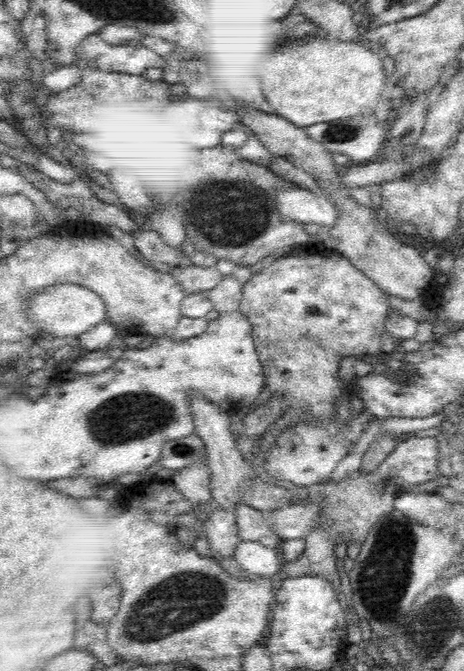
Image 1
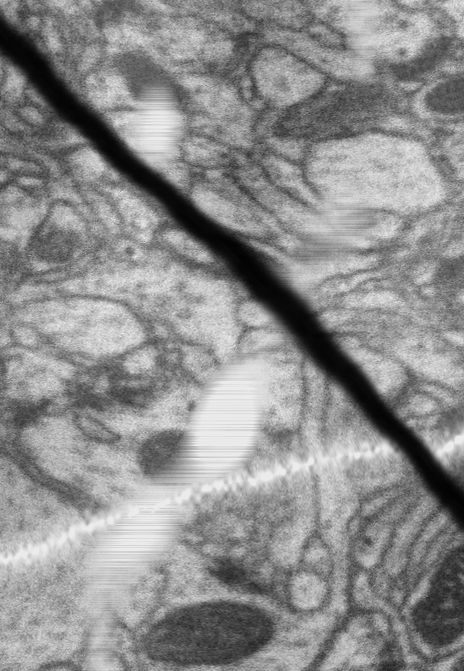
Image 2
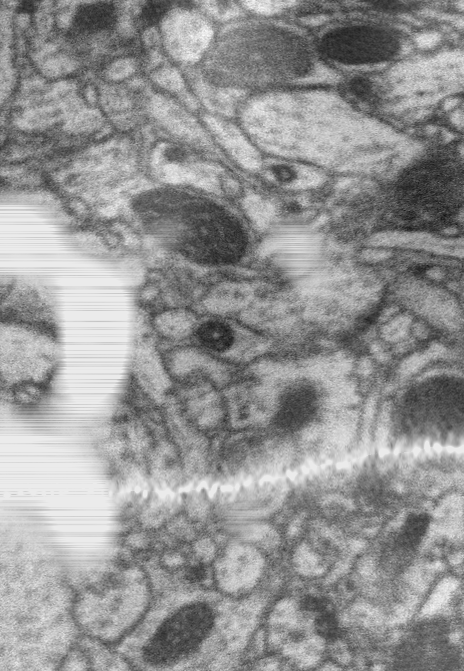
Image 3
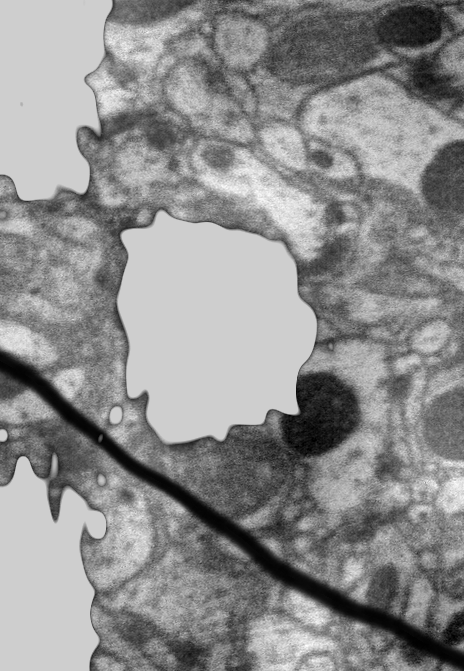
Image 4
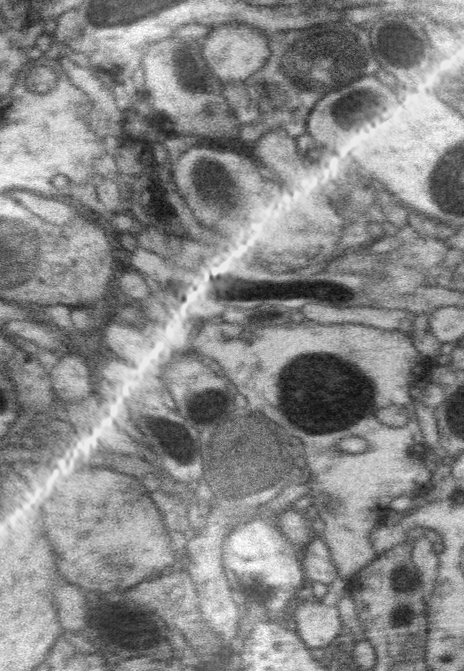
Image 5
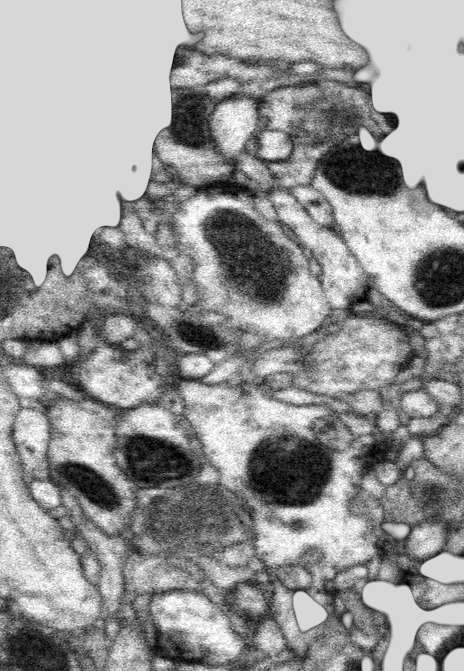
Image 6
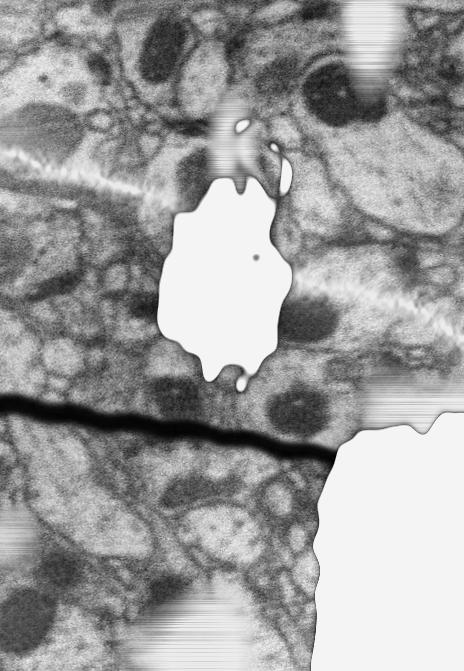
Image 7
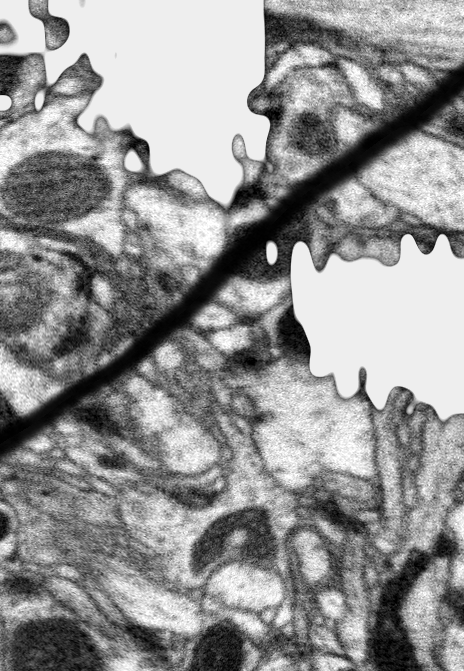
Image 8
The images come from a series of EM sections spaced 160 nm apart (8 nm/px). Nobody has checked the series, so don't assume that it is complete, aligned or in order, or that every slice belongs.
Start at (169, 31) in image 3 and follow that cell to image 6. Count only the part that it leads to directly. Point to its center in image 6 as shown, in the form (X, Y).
(234, 120)

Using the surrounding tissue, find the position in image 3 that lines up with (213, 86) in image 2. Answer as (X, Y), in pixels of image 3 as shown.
(130, 32)

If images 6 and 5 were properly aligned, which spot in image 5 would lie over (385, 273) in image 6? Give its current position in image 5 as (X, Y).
(410, 192)

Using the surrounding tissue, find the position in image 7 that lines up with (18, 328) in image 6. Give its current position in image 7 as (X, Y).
(27, 283)

